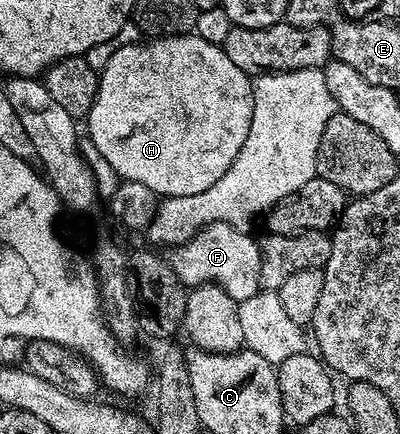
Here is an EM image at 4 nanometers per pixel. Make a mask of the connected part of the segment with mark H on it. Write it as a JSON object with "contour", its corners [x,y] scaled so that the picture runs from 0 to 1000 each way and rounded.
{"contour":[[[488,78],[403,83],[373,90],[368,97],[318,101],[290,111],[275,136],[248,159],[240,224],[215,270],[215,283],[220,283],[215,313],[240,339],[240,357],[260,364],[265,373],[275,373],[275,382],[285,382],[290,403],[303,417],[345,419],[373,445],[393,442],[393,454],[400,456],[505,447],[505,438],[525,438],[525,429],[535,429],[535,419],[545,419],[545,410],[555,410],[555,401],[565,401],[565,392],[575,392],[585,364],[595,364],[595,355],[615,327],[615,309],[625,300],[625,272],[630,270],[630,196],[633,187],[625,177],[605,161],[595,161],[595,152],[585,152],[585,143],[575,143],[575,134],[565,134],[553,104],[515,97],[515,88]]]}

